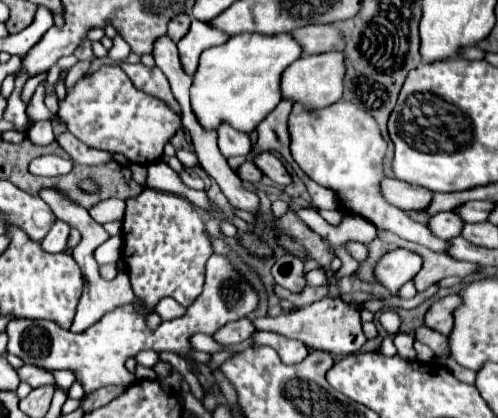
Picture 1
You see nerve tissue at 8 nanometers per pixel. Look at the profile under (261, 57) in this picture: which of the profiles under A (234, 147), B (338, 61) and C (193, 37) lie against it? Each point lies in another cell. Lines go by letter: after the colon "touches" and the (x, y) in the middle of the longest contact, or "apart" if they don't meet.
A: touches (232, 127)
B: touches (282, 74)
C: touches (206, 49)

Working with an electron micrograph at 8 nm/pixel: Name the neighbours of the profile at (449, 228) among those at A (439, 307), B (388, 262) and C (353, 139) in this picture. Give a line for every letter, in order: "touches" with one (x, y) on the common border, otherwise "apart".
A: apart
B: apart
C: touches (435, 233)

